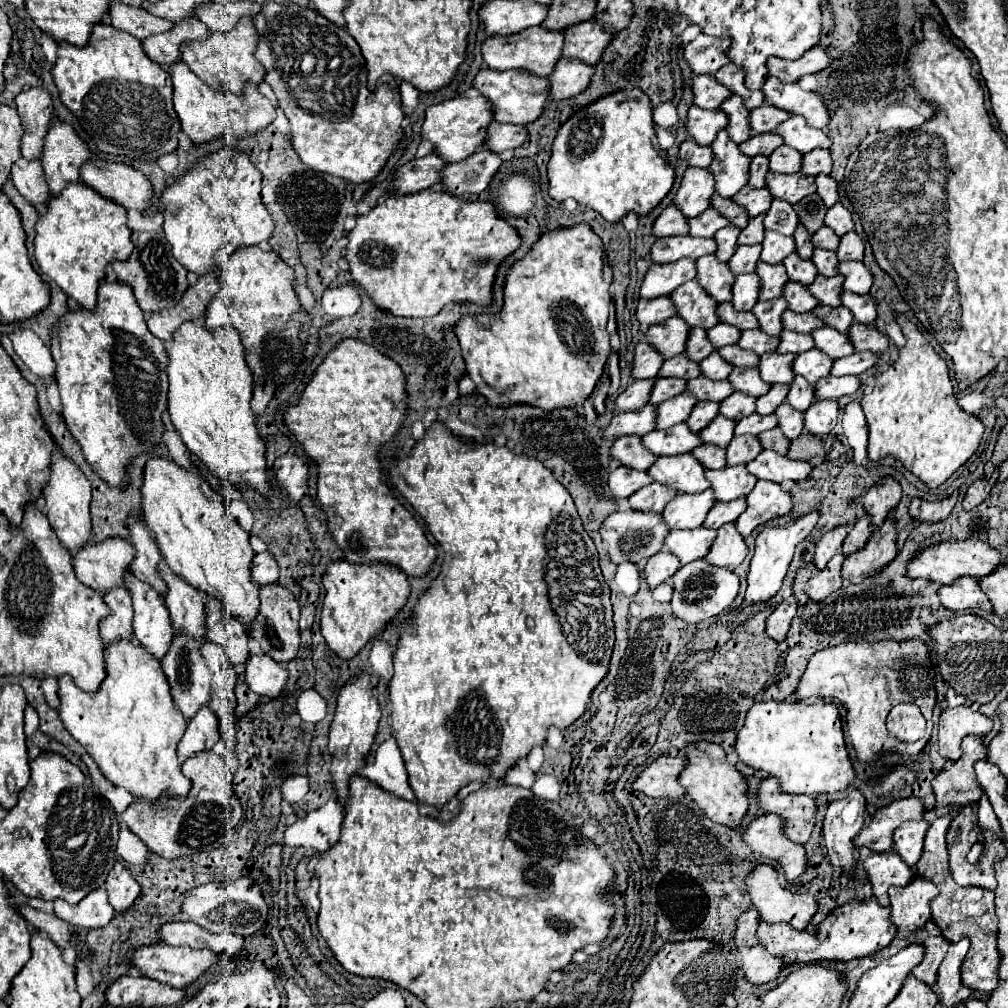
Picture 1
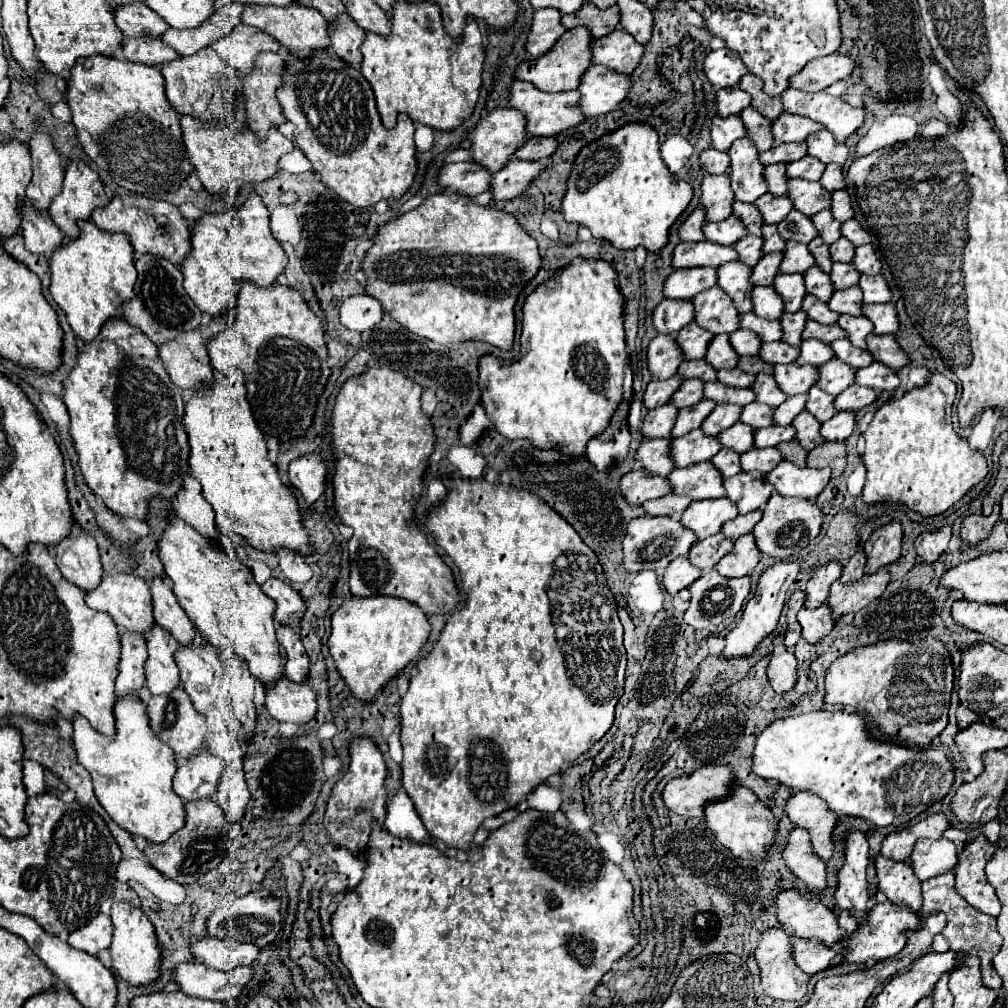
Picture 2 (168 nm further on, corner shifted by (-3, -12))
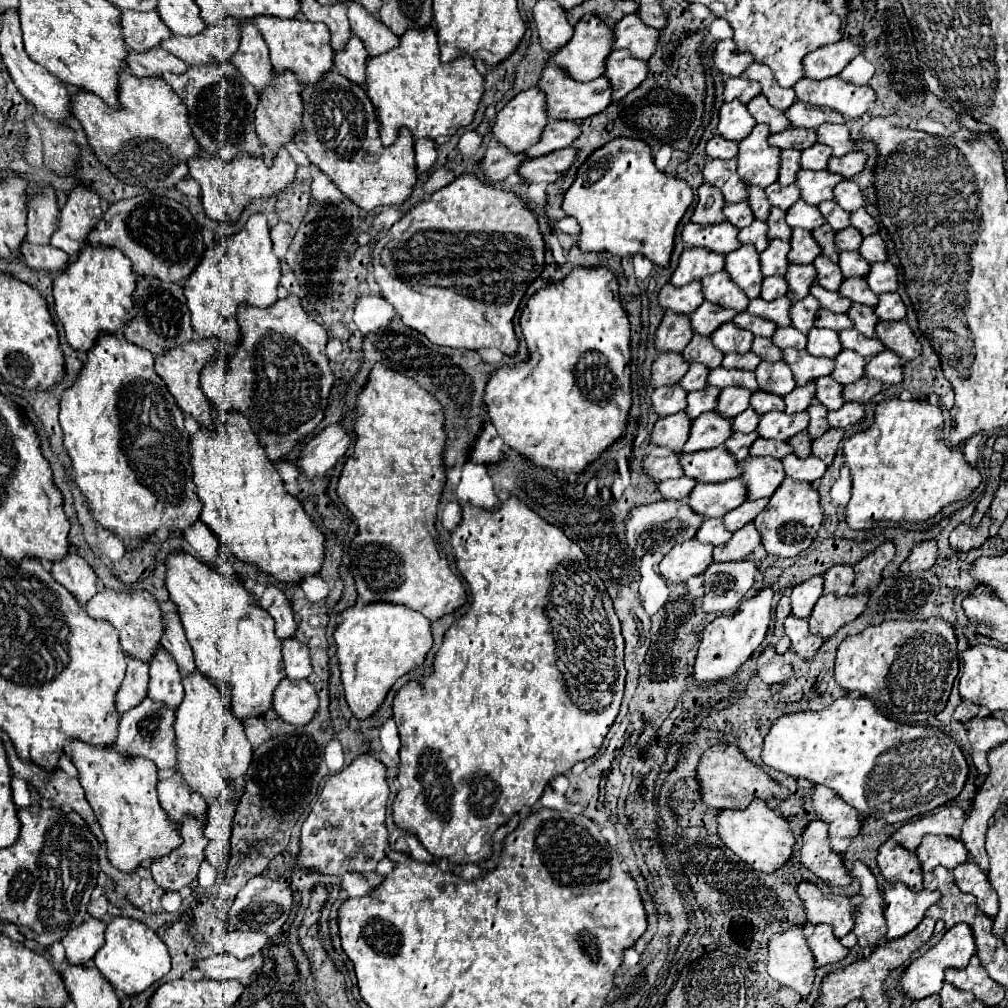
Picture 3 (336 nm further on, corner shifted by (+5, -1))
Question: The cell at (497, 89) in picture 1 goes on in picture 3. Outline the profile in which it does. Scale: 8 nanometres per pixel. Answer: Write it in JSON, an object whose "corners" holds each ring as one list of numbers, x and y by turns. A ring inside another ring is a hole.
{"corners":[[548,65,542,69,540,81,536,85,544,97,546,97,546,113,552,119,566,119,566,121,580,121,586,117,592,117,600,111,604,111,610,103,610,85,604,77,598,77,594,81,586,81,586,83,578,83,574,79,570,79,562,69]]}

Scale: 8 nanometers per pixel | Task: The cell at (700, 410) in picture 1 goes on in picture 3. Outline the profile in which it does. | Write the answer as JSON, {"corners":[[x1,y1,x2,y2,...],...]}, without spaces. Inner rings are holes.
{"corners":[[742,387,722,389,722,393,718,395,718,401,716,401,716,413,720,413,720,417,726,417,726,419,742,413,744,409,748,409,750,395,752,395,752,391,742,389]]}

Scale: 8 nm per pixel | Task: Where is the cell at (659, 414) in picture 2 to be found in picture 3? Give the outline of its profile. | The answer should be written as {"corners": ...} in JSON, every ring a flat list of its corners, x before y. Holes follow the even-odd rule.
{"corners":[[670,385,670,387,660,387,652,393,652,407,654,413,658,417,666,417,666,415,674,415,684,411,684,397,688,393,684,393,684,389,680,389,680,385]]}

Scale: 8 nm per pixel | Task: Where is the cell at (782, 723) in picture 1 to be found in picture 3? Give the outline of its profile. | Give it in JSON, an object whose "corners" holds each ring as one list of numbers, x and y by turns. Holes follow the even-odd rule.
{"corners":[[842,697,822,711,798,711,778,717,764,739,762,761,776,771,792,777,804,777,810,783,836,791,860,815,876,815,888,821,892,819,892,823,924,815,954,799,962,791,968,775,966,757,950,735,944,735,936,727,900,725,890,721,866,697]]}

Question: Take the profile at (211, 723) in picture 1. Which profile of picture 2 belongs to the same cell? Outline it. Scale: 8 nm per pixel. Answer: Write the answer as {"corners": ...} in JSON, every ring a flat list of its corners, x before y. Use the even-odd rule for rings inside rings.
{"corners":[[202,750,198,756,184,762,184,766,176,770,172,788,184,804,210,798,216,792,222,770,224,770,222,760,210,756,208,750]]}

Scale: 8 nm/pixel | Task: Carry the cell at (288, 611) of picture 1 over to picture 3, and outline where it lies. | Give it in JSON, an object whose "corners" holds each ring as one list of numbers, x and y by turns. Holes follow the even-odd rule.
{"corners":[[290,637,282,641,282,657,284,657,284,669,288,679,298,681,298,679,306,679,312,673,308,647,298,639]]}

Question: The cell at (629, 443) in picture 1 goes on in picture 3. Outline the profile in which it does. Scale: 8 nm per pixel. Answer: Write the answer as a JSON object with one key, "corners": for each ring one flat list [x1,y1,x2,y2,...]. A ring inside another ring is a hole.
{"corners":[[676,413,676,415,668,415,656,421,652,435,650,435,650,443,656,447,668,447,672,451,680,451,680,445,684,445,684,437,688,437,688,425,690,425,690,417,686,417,686,413]]}

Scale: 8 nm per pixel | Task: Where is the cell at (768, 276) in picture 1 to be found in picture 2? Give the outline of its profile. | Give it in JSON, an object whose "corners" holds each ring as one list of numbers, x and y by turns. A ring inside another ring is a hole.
{"corners":[[778,274,774,288,780,292,786,312,798,312,802,308,802,300,806,296,802,274]]}

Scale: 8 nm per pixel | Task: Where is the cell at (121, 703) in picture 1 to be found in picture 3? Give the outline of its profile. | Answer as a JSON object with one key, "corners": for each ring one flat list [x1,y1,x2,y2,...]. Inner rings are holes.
{"corners":[[80,739,70,741,70,755,78,767,86,799,106,835,108,859,114,867,120,871,134,871,138,865,148,867,152,859,170,853,180,845,180,827,168,817,156,795,158,767,154,761,120,753,116,745,96,747]]}

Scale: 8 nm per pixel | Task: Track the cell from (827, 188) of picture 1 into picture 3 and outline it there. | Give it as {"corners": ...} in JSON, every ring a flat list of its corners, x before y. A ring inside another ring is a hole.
{"corners":[[844,179,834,187,834,201,844,211,856,211,864,205,864,197,860,193,860,187,850,179]]}

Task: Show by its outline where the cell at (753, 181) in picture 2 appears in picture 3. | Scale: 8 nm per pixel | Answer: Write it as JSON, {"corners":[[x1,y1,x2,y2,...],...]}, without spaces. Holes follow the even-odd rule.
{"corners":[[756,125,748,137,738,143,738,175,750,187,768,187,776,181,780,149,768,145,768,125]]}

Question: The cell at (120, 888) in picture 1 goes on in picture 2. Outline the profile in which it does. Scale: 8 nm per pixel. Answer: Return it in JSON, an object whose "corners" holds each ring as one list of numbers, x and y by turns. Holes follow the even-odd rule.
{"corners":[[118,902,112,906,112,922,114,940,110,946,110,968,116,970,116,974,130,986,146,986,156,982,160,976,162,952,158,948,154,926,148,922,146,914,138,908,132,908,128,902]]}

